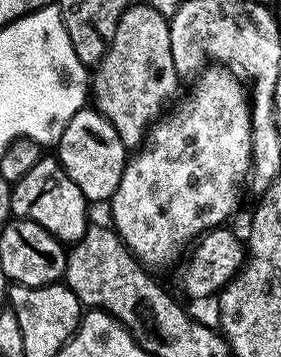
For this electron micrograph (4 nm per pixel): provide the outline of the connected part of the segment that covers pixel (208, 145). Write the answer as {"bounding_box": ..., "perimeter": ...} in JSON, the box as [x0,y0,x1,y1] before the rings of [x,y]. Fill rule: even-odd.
{"bounding_box":[110,83,254,265],"perimeter":[[[230,83],[234,84],[220,84],[217,88],[198,93],[196,105],[189,110],[188,116],[165,115],[159,122],[153,123],[147,133],[146,143],[135,153],[137,156],[125,163],[122,182],[110,201],[110,224],[132,255],[145,265],[168,264],[178,259],[180,247],[191,236],[199,237],[209,226],[226,221],[224,219],[240,204],[244,175],[248,167],[254,164],[254,123],[249,97],[236,85],[239,83]]]}

